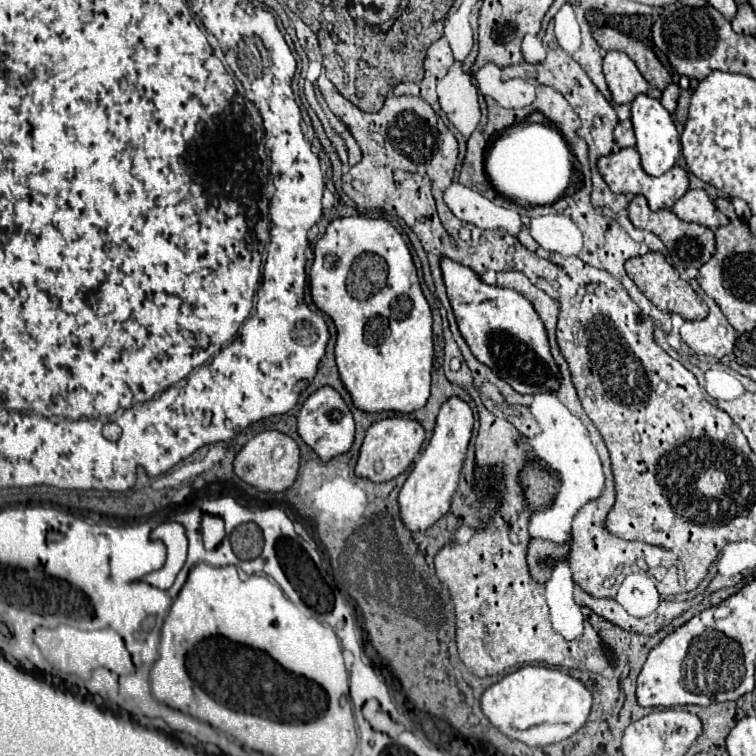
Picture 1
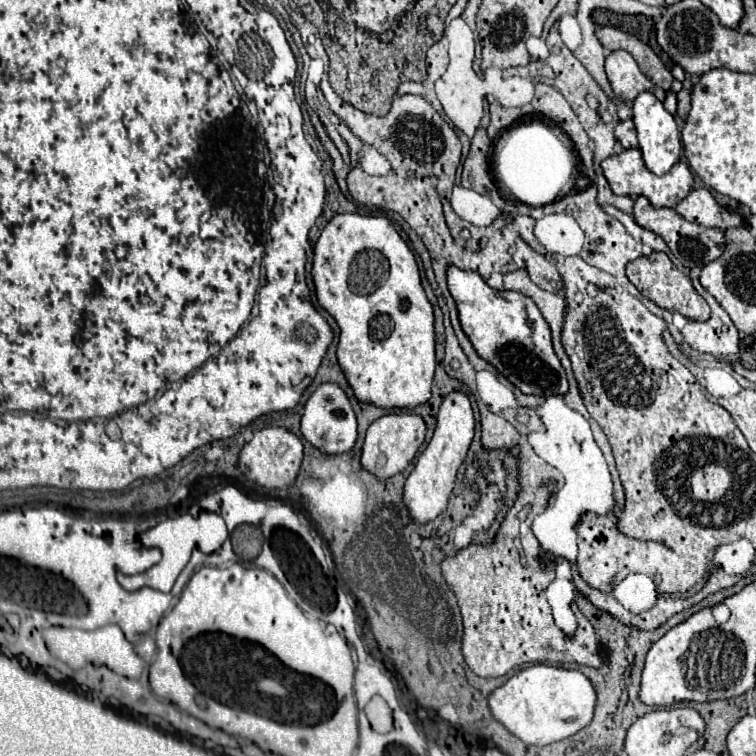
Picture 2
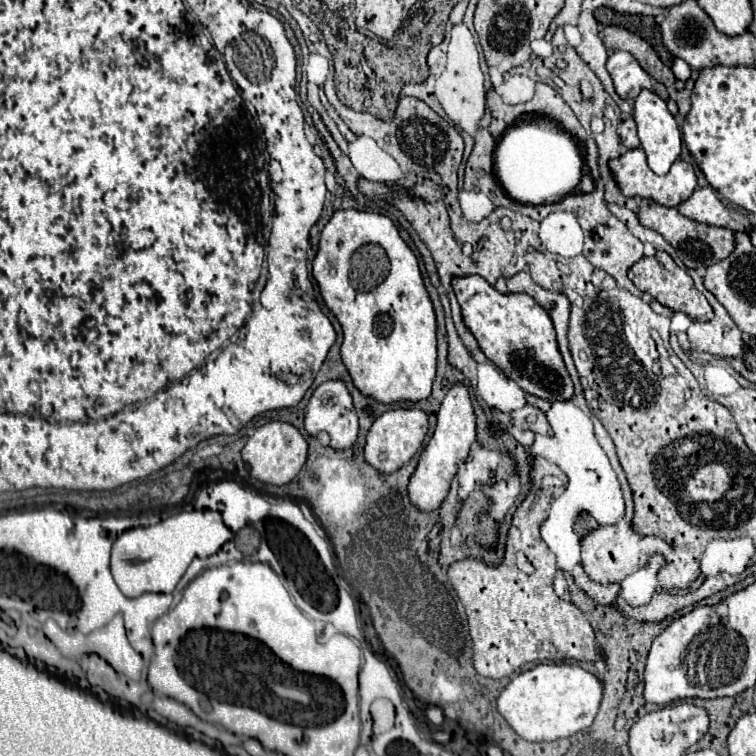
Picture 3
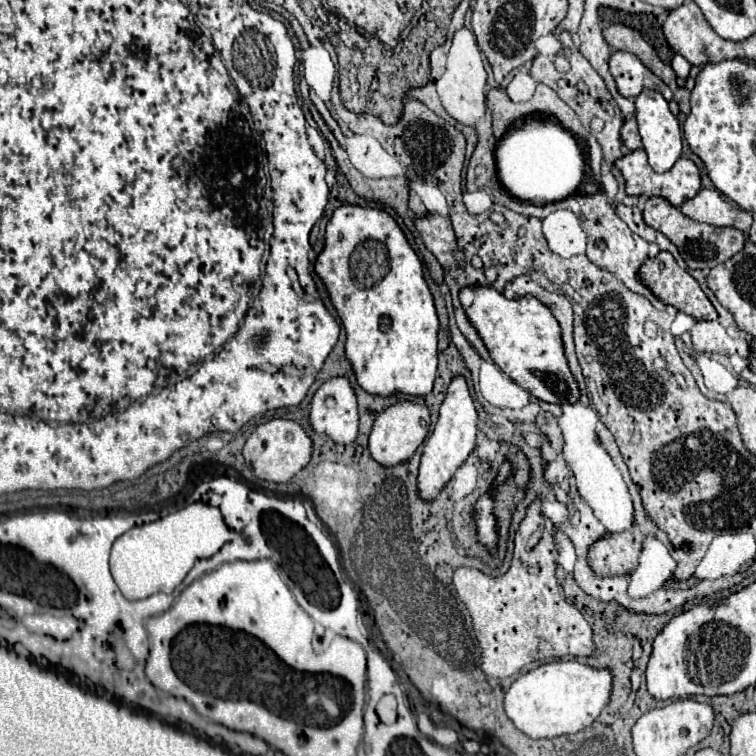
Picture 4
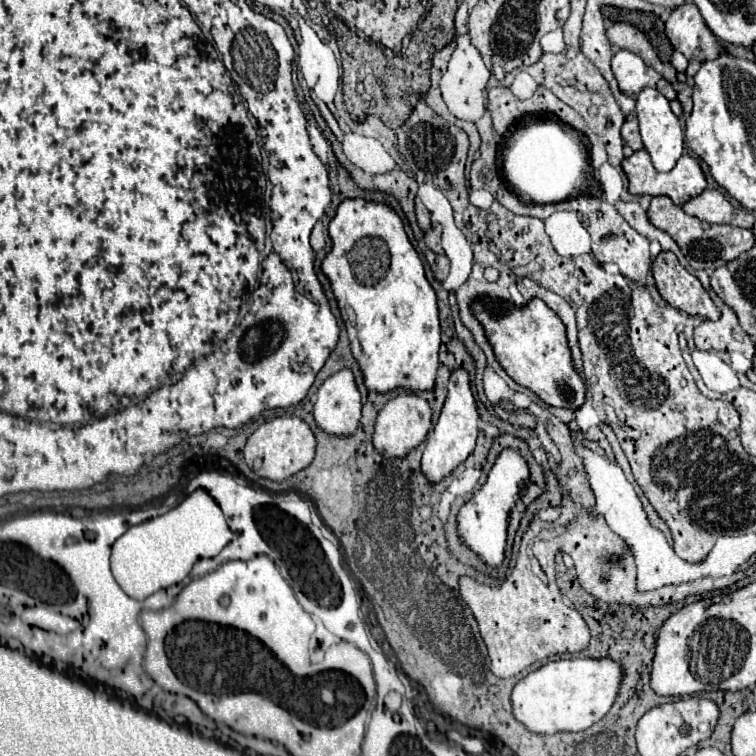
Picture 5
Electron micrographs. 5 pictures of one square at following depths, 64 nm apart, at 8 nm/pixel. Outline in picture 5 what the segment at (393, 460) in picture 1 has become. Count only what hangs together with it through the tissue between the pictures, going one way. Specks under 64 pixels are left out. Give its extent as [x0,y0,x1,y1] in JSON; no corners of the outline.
[374,392,432,458]

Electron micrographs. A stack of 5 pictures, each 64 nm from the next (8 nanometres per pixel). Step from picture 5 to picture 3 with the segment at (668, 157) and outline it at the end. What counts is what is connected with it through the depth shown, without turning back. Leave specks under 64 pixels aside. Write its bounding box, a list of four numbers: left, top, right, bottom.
[634,90,682,174]

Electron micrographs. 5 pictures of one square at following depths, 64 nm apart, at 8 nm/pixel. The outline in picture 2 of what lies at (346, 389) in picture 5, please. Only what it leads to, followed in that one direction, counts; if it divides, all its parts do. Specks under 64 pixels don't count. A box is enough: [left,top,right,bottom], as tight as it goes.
[302,384,356,454]

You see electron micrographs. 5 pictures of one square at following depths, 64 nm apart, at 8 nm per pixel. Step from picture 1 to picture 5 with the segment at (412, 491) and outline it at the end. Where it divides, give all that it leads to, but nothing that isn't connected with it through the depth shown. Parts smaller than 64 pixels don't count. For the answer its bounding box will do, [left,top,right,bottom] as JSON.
[422,368,478,482]

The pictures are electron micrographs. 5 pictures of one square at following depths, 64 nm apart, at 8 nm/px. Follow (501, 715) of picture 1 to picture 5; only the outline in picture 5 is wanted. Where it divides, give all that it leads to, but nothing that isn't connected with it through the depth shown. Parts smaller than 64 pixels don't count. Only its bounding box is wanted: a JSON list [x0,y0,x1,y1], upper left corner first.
[512,658,624,734]

